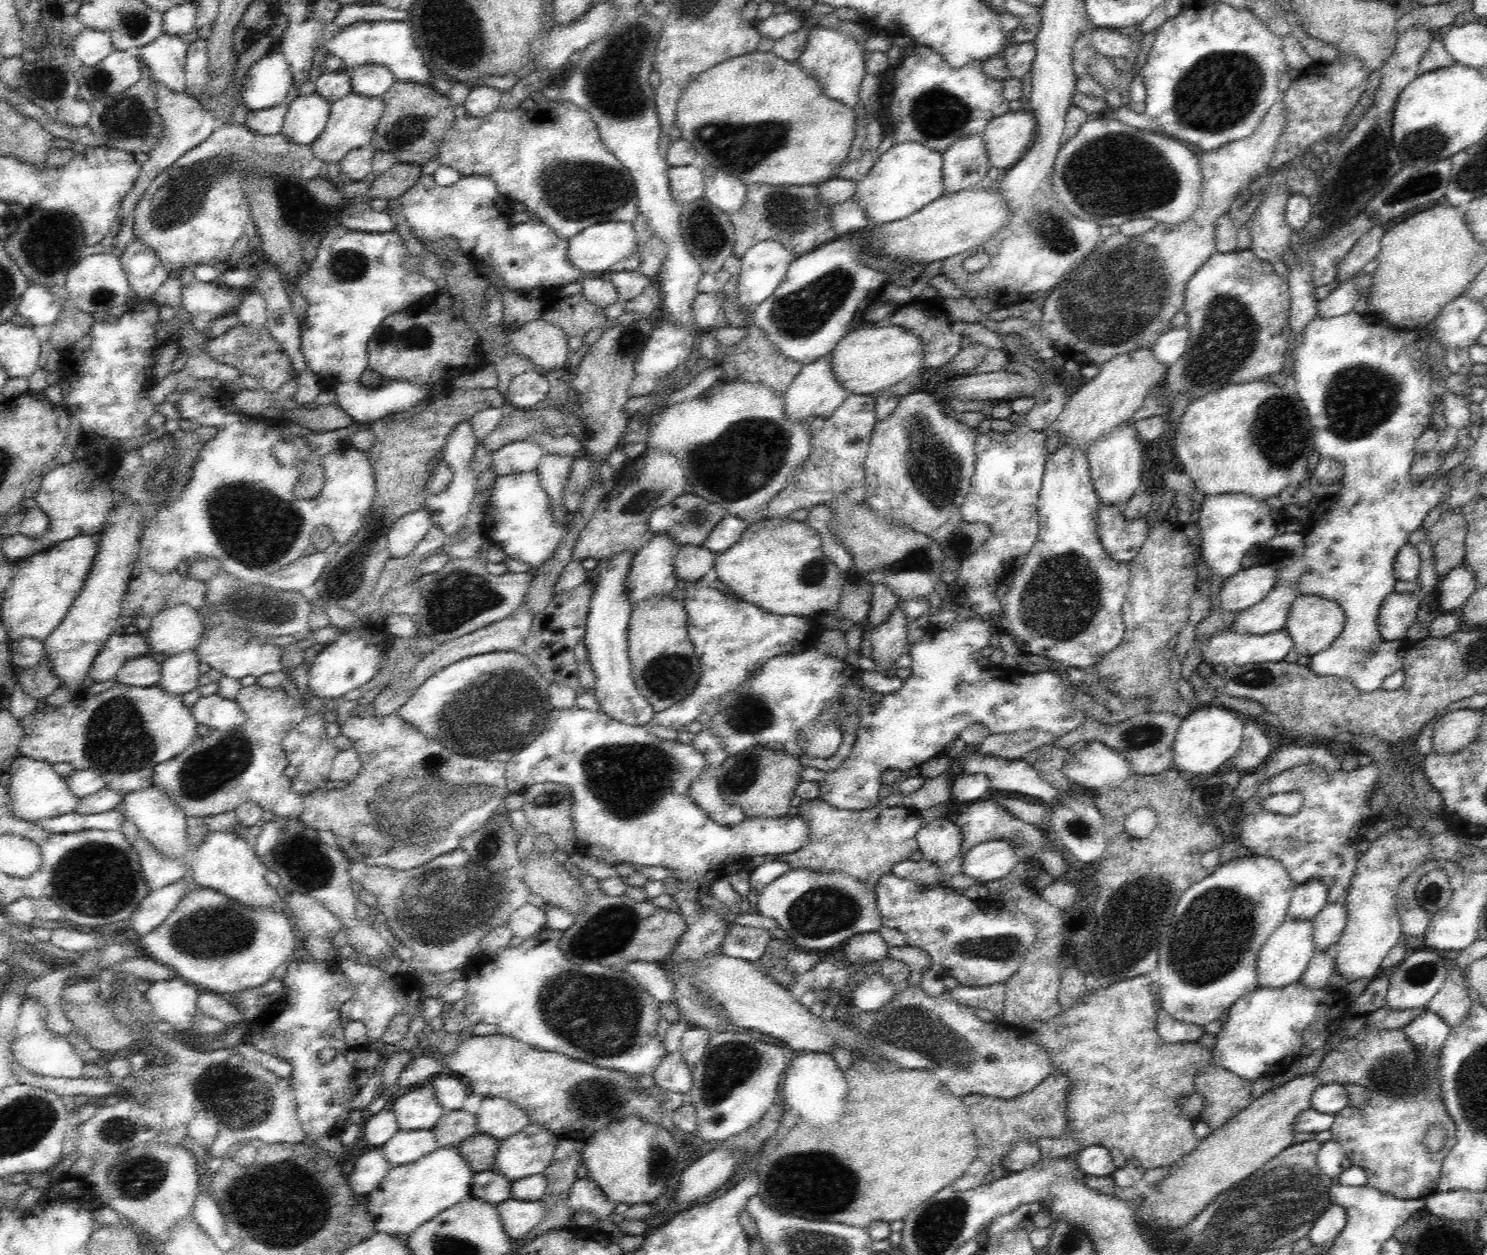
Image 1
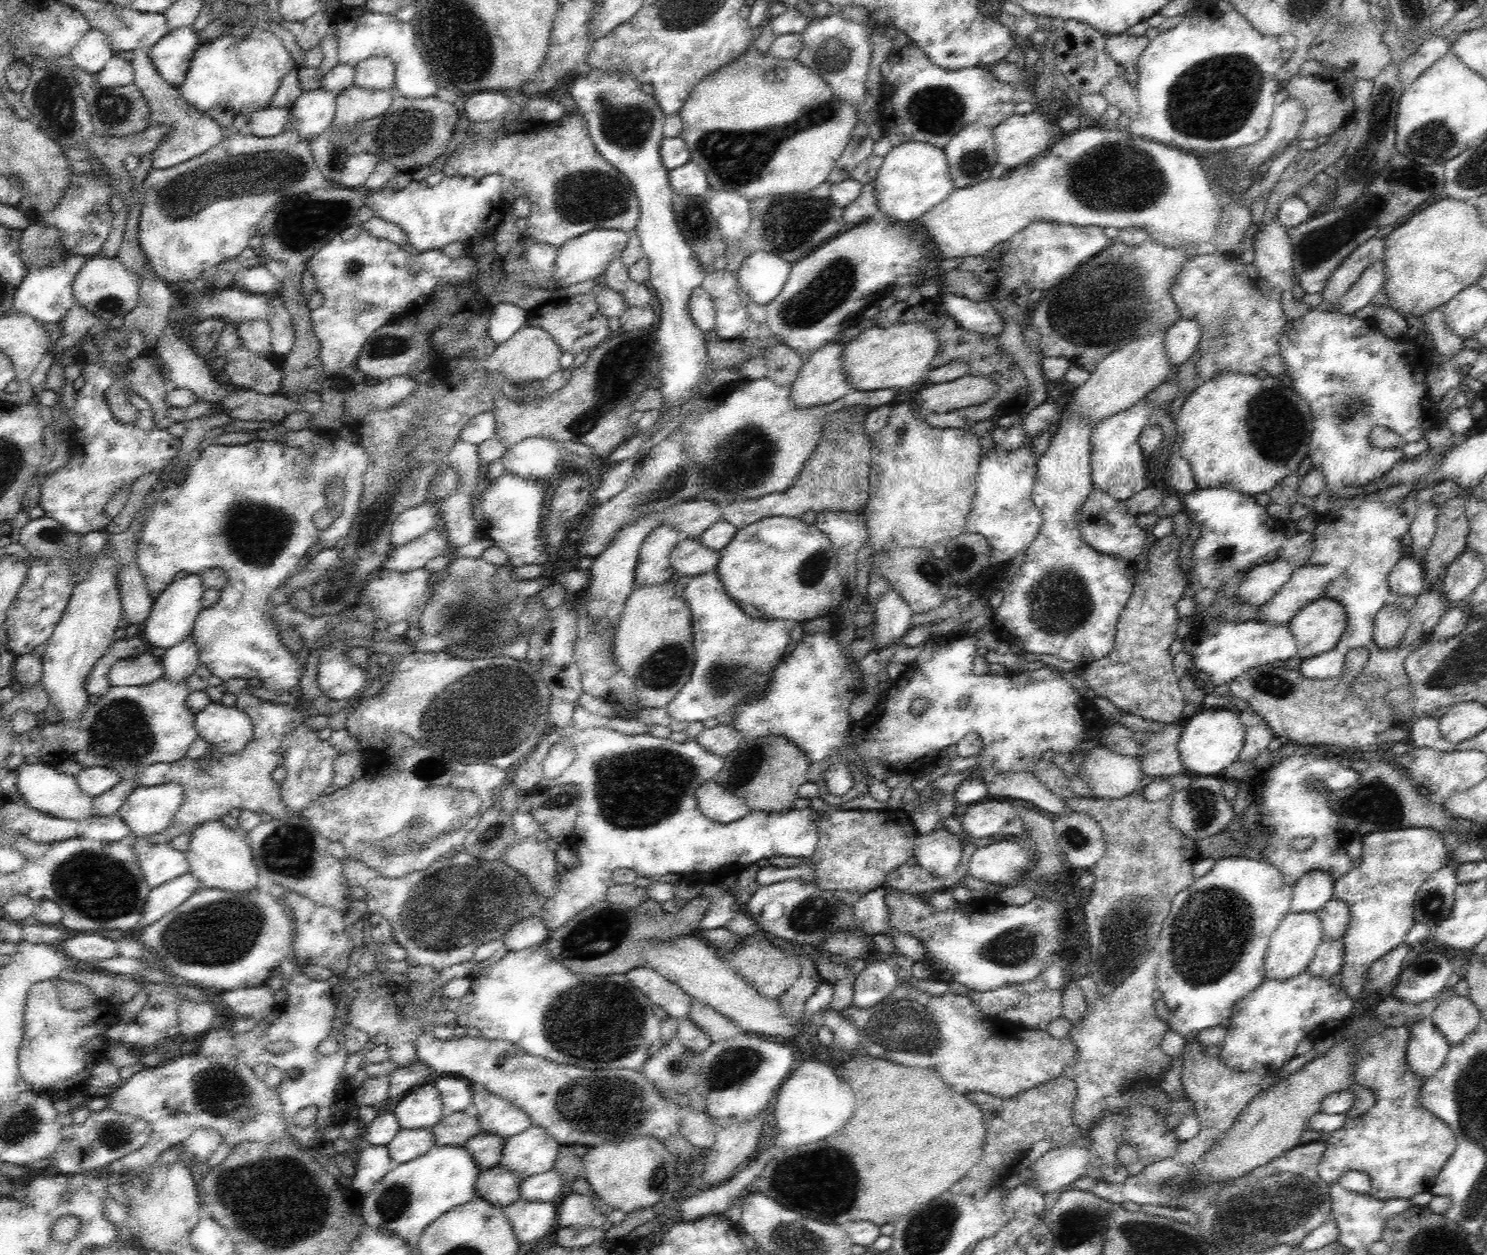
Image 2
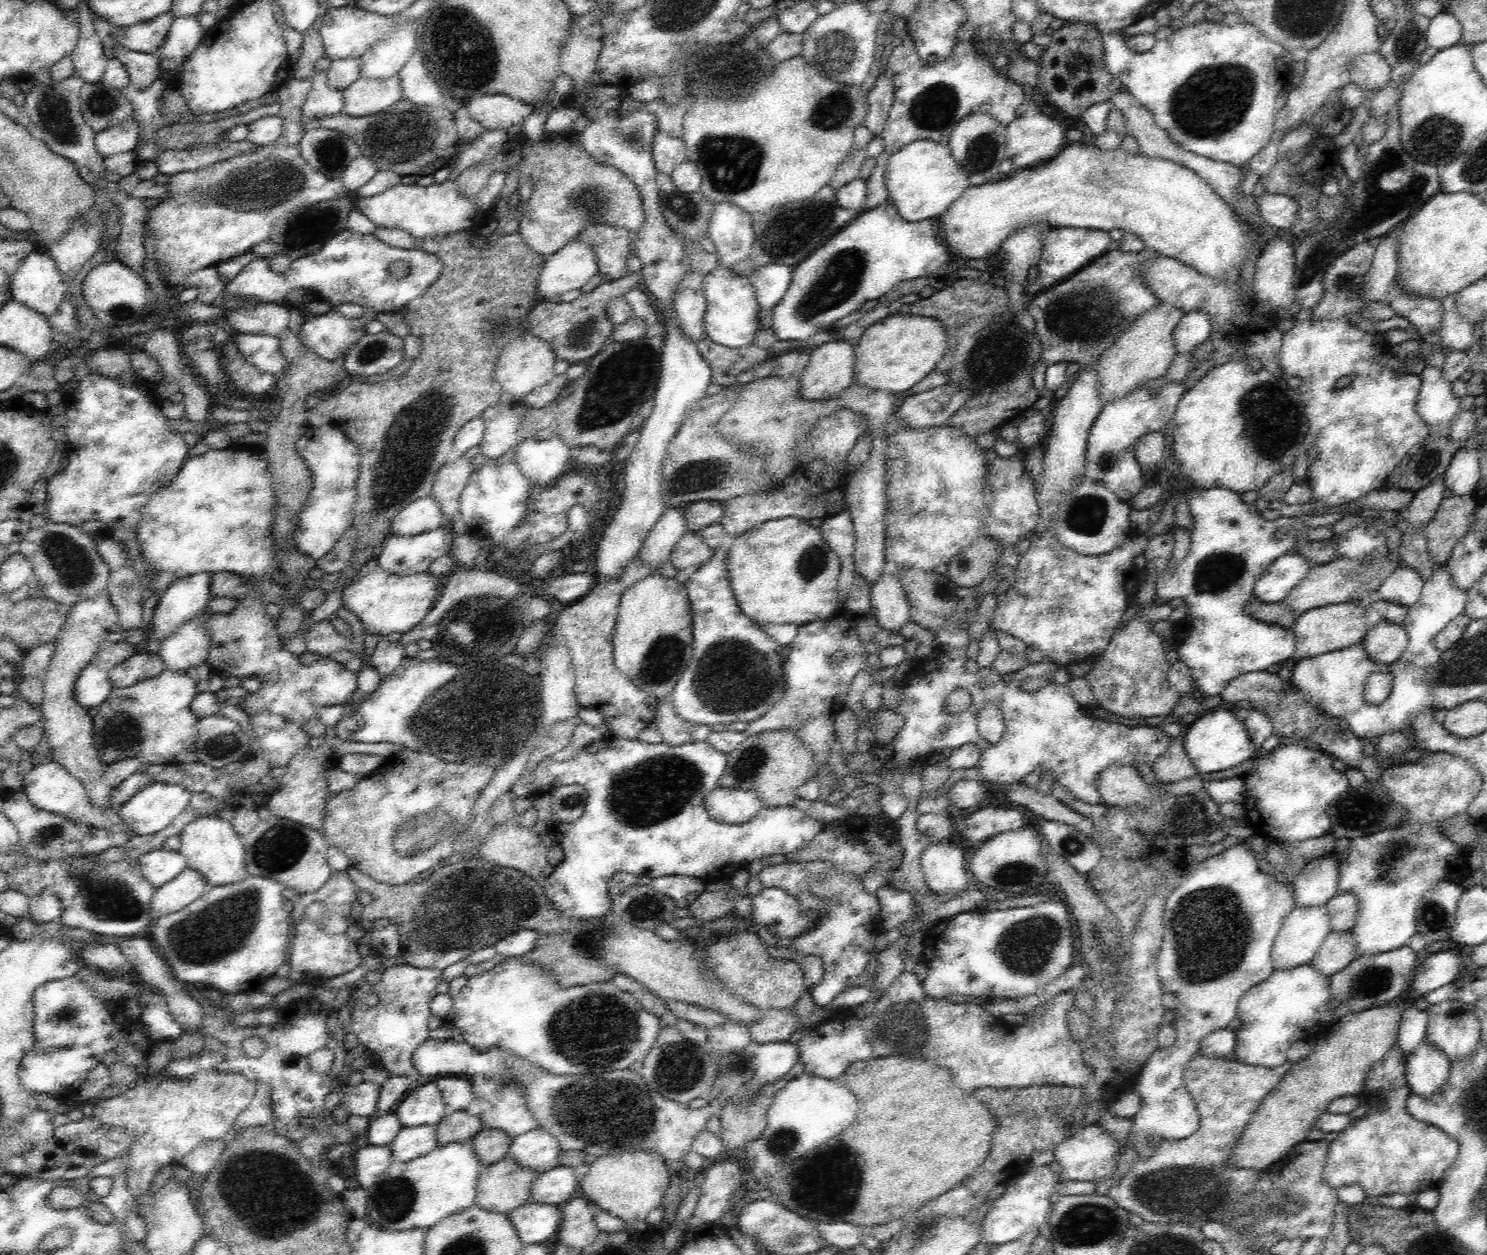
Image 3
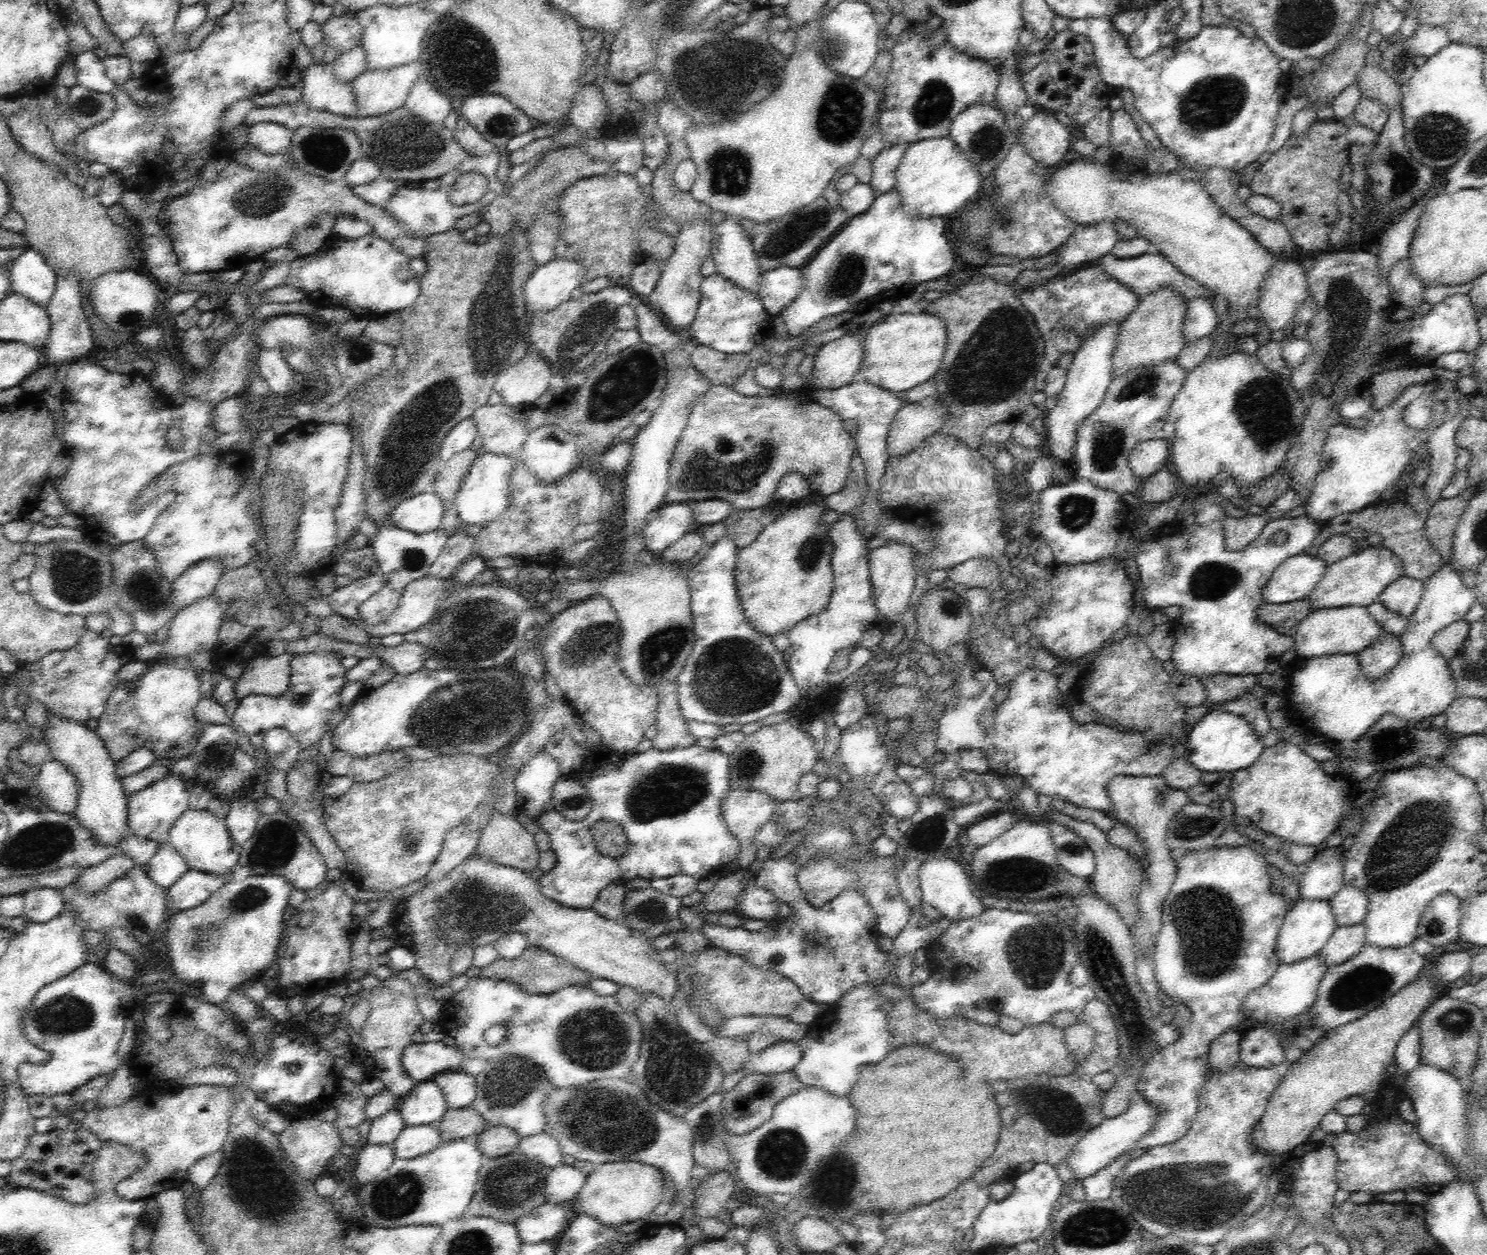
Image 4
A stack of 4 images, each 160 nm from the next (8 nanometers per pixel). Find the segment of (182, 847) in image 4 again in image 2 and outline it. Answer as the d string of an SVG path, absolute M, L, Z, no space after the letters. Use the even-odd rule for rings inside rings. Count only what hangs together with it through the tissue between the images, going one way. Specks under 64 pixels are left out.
M226 820L205 822L190 835L190 846L185 855L189 862L189 873L199 880L200 887L230 892L258 889L258 867L249 839L234 823Z

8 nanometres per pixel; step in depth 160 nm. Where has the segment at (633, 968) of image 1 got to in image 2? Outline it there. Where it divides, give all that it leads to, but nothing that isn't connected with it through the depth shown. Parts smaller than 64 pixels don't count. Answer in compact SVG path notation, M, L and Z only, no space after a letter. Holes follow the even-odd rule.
M644 966L628 971L626 977L646 994L653 1005L661 1006L671 1018L689 1019L691 997L686 995L678 984L664 979L658 972Z

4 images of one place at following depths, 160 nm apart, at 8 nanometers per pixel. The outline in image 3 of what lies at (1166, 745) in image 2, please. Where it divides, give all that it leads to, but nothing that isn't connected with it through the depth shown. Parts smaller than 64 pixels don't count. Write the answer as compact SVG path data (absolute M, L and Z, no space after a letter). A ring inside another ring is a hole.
M1181 733L1180 736L1175 739L1171 738L1170 746L1152 764L1157 782L1163 783L1165 786L1186 778L1192 778L1194 774L1197 774L1196 767L1185 754L1184 733Z

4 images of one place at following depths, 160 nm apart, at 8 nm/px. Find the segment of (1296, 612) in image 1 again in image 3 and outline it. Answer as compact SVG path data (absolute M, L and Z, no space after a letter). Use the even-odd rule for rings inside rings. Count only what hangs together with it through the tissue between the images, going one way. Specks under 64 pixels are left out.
M1356 601L1330 604L1304 612L1290 629L1290 631L1294 631L1296 639L1296 650L1293 652L1294 658L1310 658L1325 652L1342 650L1342 648L1348 648L1352 644L1361 642L1371 628L1366 624L1368 616L1366 613L1367 608L1363 608Z

